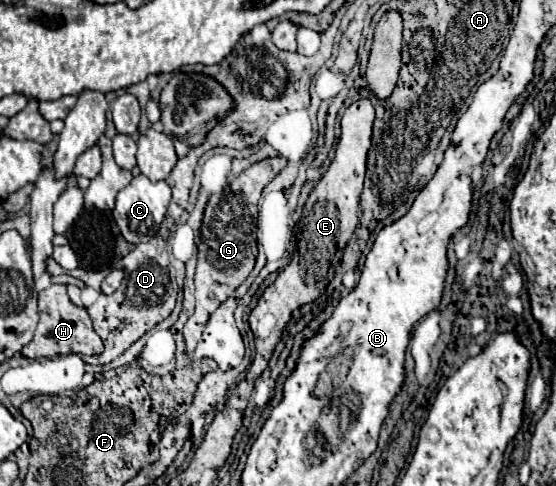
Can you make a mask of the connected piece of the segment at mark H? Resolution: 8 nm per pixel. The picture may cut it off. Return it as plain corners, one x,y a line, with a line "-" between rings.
51,285
49,289
39,293
39,325
35,337
29,345
23,347
23,355
27,359
41,359
53,357
59,353
85,353
95,355
103,351
103,343
95,333
91,319
83,307
75,307
67,297
65,285

